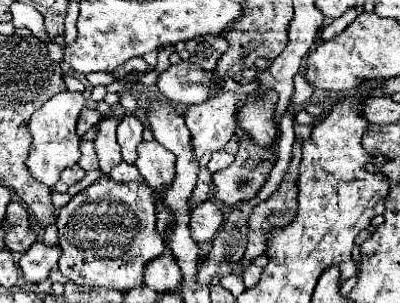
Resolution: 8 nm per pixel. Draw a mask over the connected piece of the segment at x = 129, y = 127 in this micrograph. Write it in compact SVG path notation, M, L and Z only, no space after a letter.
M124 117L118 125L118 143L122 147L122 159L128 165L134 165L138 159L136 147L142 143L144 125L136 117Z

